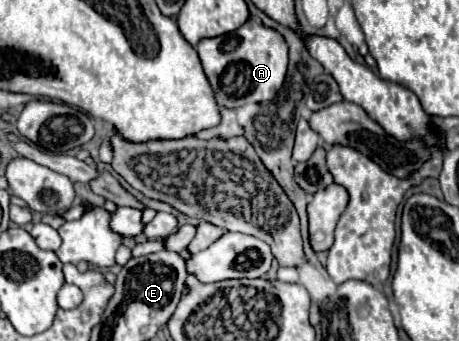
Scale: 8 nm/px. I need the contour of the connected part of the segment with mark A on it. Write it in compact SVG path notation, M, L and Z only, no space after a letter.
M252 18L234 32L216 38L202 38L196 50L220 106L240 108L250 102L272 100L286 76L288 46L284 38L274 28L256 24Z

